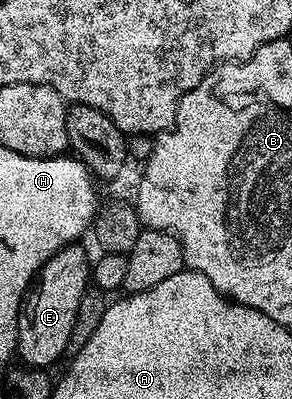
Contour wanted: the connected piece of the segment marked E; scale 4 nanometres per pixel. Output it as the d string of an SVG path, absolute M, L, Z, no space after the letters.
M72 243L56 251L31 282L23 307L19 310L19 339L17 357L24 366L46 370L60 356L66 354L69 335L73 335L73 323L77 319L77 307L81 295L85 295L93 277L93 261L82 249L82 244Z

